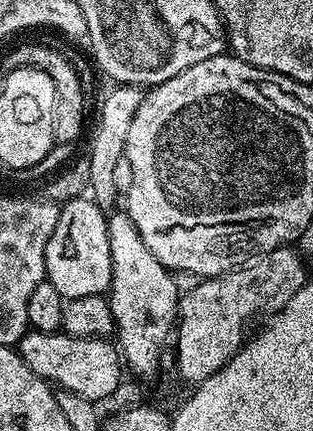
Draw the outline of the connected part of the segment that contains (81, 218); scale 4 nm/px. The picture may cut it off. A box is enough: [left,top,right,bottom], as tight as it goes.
[46,197,112,300]

